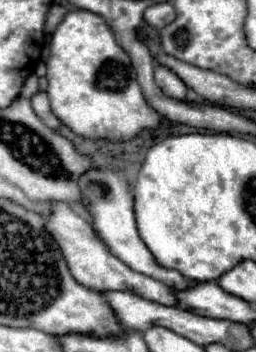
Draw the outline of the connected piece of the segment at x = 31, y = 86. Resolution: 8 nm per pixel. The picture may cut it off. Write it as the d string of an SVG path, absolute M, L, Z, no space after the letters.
M31 74L31 76L25 80L25 86L23 86L23 90L21 90L21 96L27 98L27 100L31 100L37 92L39 92L39 82L37 82L37 76Z

